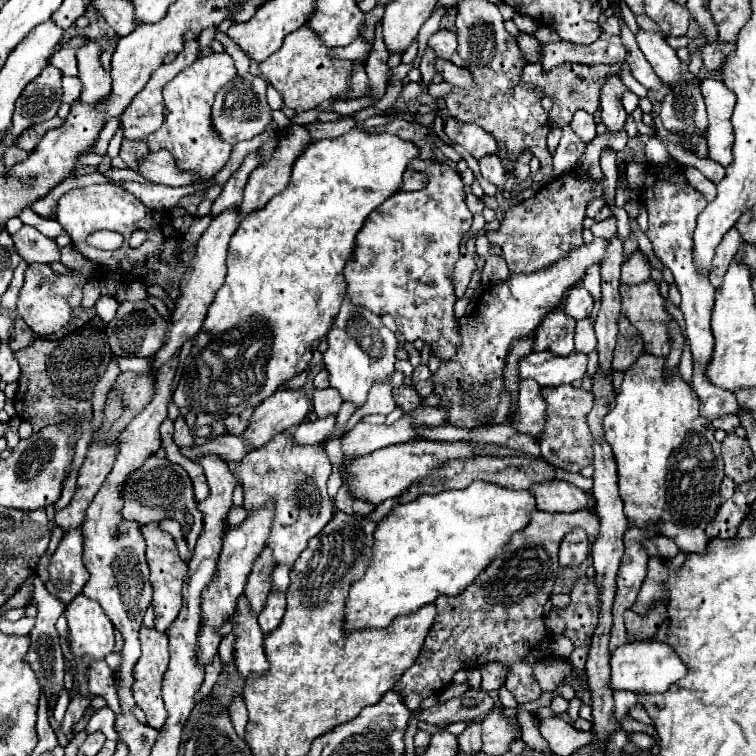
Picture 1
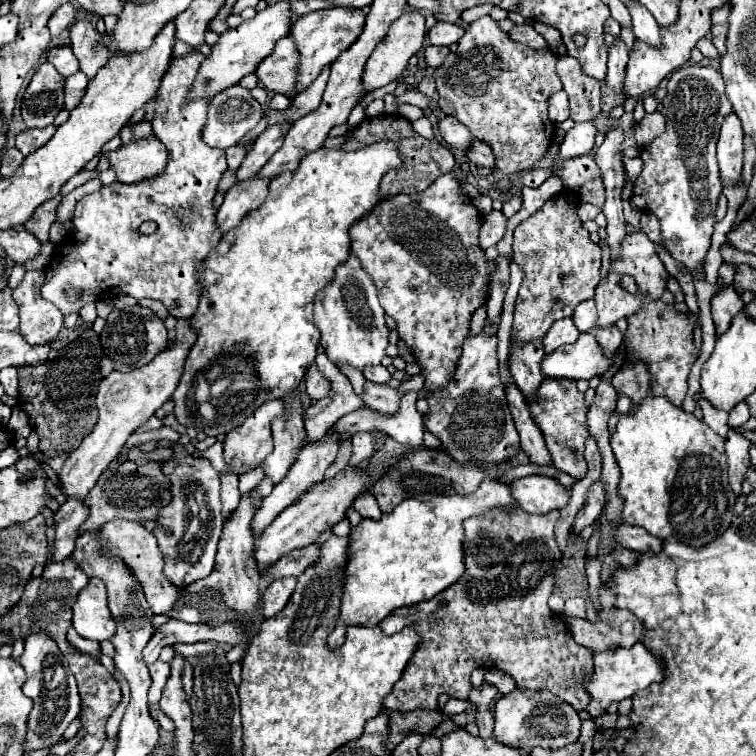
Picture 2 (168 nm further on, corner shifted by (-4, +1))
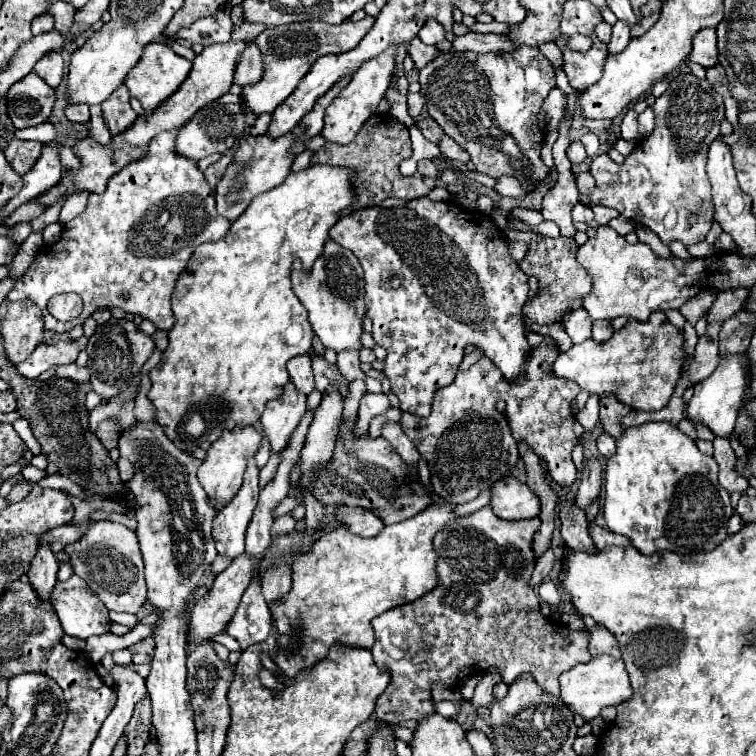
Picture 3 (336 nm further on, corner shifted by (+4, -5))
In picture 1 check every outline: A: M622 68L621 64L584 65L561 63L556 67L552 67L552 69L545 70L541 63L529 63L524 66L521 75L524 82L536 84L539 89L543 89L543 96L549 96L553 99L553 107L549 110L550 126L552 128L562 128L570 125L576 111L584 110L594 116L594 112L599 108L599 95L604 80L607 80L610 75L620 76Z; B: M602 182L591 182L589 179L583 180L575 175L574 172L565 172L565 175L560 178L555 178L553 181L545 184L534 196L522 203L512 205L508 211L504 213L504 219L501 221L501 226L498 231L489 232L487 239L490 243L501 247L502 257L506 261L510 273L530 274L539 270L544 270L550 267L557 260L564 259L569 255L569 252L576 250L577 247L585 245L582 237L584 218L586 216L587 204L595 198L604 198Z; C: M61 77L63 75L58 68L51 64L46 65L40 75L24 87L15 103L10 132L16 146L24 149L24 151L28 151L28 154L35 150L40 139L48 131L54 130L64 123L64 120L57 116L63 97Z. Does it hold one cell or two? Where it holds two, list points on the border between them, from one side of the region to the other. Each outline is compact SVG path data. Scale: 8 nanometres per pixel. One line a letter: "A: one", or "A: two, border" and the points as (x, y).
A: one
B: one
C: two, border (56, 116), (54, 115), (49, 119), (29, 126), (14, 139)

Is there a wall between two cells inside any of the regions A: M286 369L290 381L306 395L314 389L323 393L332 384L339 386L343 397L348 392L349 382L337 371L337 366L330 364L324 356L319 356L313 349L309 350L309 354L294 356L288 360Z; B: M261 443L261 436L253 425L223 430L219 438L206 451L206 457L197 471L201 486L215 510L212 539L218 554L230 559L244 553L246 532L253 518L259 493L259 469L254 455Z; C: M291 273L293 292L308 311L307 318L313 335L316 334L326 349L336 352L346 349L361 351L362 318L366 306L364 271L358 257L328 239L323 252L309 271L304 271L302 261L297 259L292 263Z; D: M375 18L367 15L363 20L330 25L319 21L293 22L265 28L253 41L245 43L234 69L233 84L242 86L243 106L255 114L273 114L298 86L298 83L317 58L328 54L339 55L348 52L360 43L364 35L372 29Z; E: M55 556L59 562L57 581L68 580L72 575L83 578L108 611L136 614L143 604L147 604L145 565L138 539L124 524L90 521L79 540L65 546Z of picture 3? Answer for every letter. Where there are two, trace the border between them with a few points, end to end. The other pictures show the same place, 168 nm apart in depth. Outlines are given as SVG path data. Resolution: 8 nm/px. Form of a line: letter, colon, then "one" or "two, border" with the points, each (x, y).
A: two, border (309, 354), (308, 358), (315, 388)
B: two, border (253, 457), (246, 462), (240, 487), (215, 513)
C: one
D: two, border (253, 40), (261, 55), (263, 72), (257, 81), (243, 87)
E: two, border (63, 549), (63, 552), (68, 557), (73, 574)

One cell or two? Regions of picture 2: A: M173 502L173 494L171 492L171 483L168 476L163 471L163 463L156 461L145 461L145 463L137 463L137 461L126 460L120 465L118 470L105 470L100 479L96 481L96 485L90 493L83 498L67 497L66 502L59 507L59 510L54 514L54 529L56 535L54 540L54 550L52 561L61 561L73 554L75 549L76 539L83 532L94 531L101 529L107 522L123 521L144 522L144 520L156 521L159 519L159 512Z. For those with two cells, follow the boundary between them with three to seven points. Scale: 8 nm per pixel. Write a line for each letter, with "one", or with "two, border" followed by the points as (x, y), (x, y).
A: two, border (85, 499), (88, 514), (78, 531), (79, 533)

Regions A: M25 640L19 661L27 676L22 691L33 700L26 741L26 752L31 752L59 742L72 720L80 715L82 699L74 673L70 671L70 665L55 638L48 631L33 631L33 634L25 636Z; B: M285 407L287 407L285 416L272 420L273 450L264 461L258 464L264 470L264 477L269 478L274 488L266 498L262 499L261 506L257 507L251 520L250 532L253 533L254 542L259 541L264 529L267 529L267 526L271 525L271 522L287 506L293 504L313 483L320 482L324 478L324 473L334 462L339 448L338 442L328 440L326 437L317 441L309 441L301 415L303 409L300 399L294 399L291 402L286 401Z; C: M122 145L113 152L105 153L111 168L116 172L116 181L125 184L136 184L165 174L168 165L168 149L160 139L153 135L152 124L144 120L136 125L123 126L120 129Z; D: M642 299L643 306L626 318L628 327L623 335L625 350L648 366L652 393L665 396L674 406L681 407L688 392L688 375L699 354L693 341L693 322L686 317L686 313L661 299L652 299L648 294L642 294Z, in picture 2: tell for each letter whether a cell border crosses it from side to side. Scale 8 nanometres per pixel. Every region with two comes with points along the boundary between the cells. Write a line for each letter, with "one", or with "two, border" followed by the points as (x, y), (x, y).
A: one
B: two, border (310, 442), (299, 453), (285, 476), (274, 485)
C: two, border (152, 135), (150, 134), (139, 140), (122, 144)
D: one

